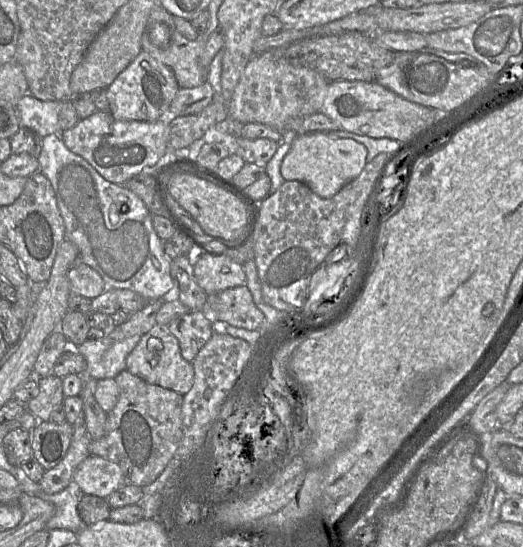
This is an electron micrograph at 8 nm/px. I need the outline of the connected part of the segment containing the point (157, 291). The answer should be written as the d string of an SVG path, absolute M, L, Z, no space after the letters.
M31 94L22 97L16 110L23 127L36 132L42 138L42 151L38 157L40 169L50 181L57 205L65 225L65 239L79 250L82 263L94 269L107 287L128 289L141 295L147 303L166 299L173 289L170 275L171 260L165 254L163 241L155 232L152 214L144 202L125 185L114 184L104 179L83 157L70 151L60 137L59 113L66 101L42 101Z

